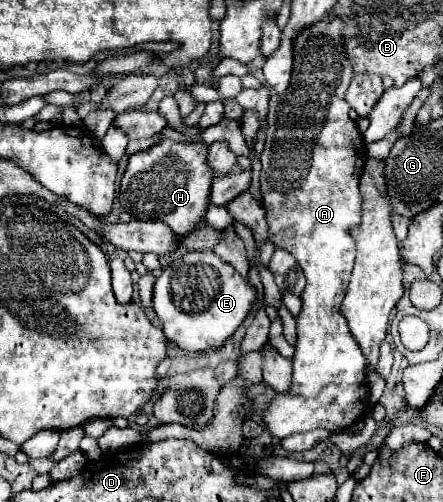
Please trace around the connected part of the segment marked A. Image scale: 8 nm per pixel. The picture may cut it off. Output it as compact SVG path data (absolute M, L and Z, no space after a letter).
M341 19L329 23L321 21L305 29L295 41L295 65L287 91L279 97L271 97L267 143L261 153L261 195L267 213L269 241L297 257L299 267L307 277L307 287L301 293L303 309L297 317L297 347L293 357L293 387L285 395L275 395L263 409L263 423L273 437L285 439L293 433L305 433L313 429L343 431L359 421L365 411L365 357L353 335L347 329L347 321L339 311L345 297L347 283L353 271L355 241L349 229L361 221L361 193L359 177L365 165L365 141L357 125L349 119L349 105L343 99L353 79L351 63L345 55L341 39Z

